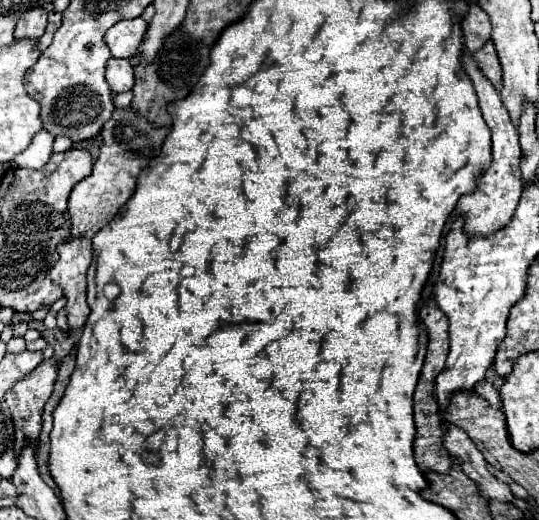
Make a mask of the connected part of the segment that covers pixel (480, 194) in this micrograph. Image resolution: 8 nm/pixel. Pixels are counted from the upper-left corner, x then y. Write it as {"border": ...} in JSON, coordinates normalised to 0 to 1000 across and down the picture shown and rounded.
{"border":[[[861,94],[857,106],[857,129],[865,137],[865,144],[876,152],[883,183],[887,183],[887,198],[898,221],[898,233],[905,237],[909,252],[913,252],[913,313],[898,325],[898,333],[887,340],[887,356],[876,371],[861,375],[850,387],[850,410],[865,417],[865,448],[868,452],[909,452],[924,440],[931,440],[942,421],[954,413],[954,402],[961,398],[965,387],[965,371],[968,371],[968,340],[965,340],[965,275],[961,275],[961,248],[950,240],[946,221],[939,213],[939,206],[931,202],[928,179],[917,171],[917,163],[894,144],[894,137],[887,133],[883,117],[872,110],[872,102]]]}

